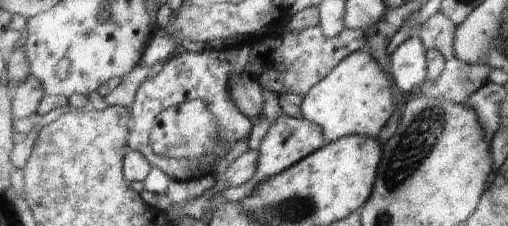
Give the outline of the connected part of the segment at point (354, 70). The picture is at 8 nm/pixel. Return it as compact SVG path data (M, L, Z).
M357 51L346 57L324 79L302 97L300 105L302 118L321 128L321 134L328 143L339 140L343 136L359 134L359 136L377 136L381 128L387 124L395 108L393 92L389 76L381 70L379 62L367 52Z

